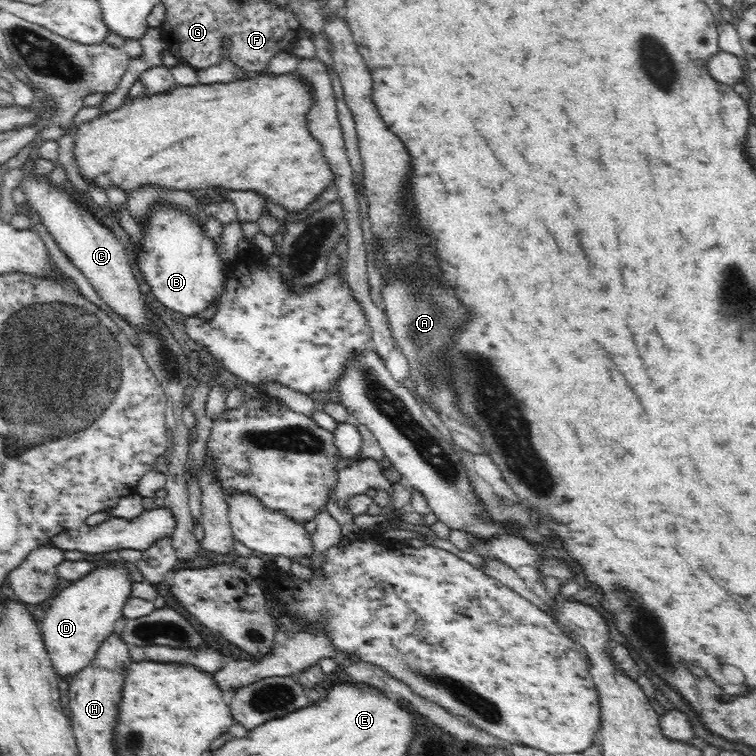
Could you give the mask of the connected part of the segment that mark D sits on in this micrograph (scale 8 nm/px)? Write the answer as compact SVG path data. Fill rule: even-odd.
M100 567L72 582L49 600L50 610L40 622L40 630L52 667L60 678L90 666L99 643L108 634L119 633L125 618L122 608L132 598L132 582L135 582L134 578L125 567Z

